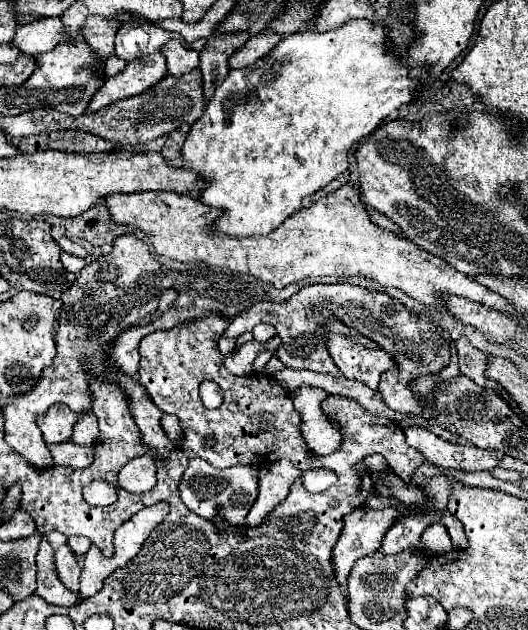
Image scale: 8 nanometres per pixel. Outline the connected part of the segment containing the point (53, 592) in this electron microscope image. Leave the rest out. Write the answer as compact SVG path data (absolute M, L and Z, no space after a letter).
M43 535L39 544L39 553L37 553L37 589L35 595L39 595L41 599L45 599L51 605L77 605L81 601L79 593L69 591L57 577L55 571L55 551L49 545L47 537Z

